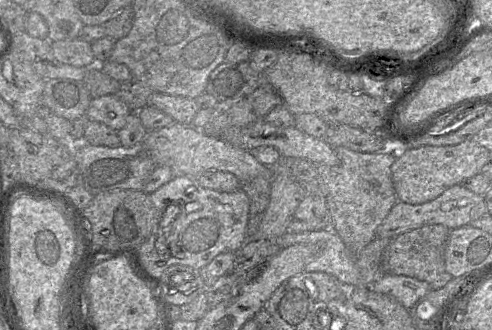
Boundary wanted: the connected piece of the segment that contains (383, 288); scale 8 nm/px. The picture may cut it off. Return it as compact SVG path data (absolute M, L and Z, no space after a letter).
M384 274L371 288L375 292L394 298L408 310L432 290L425 281L394 274Z

